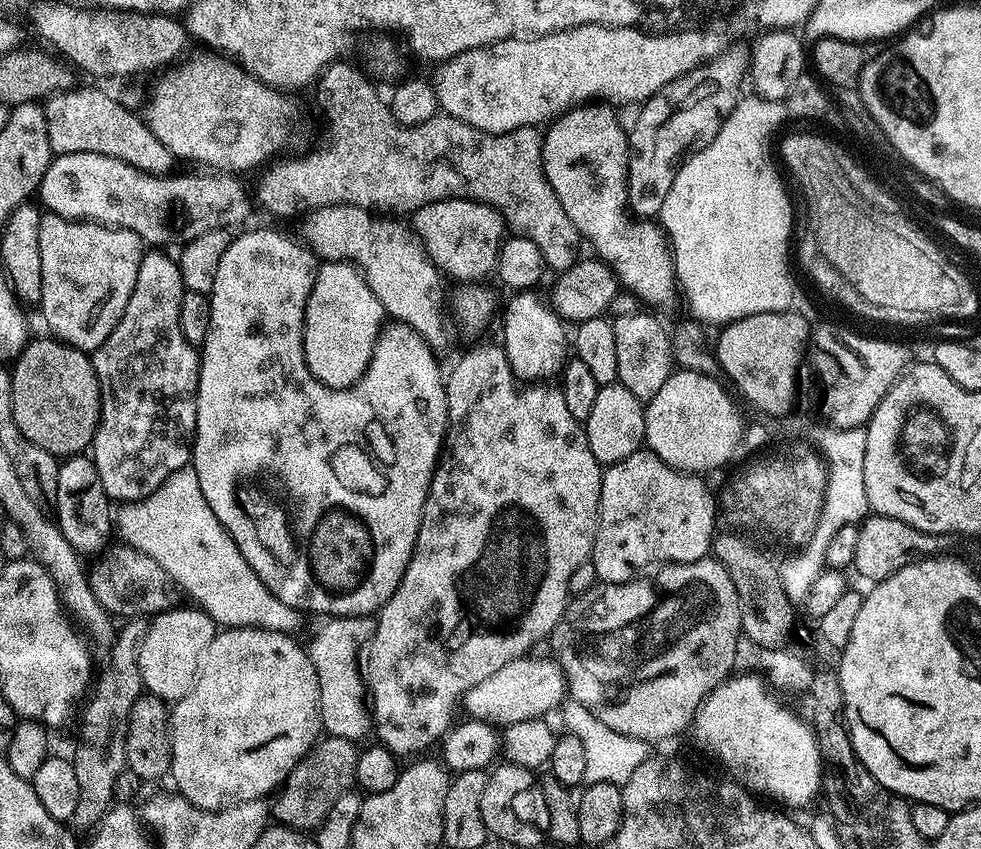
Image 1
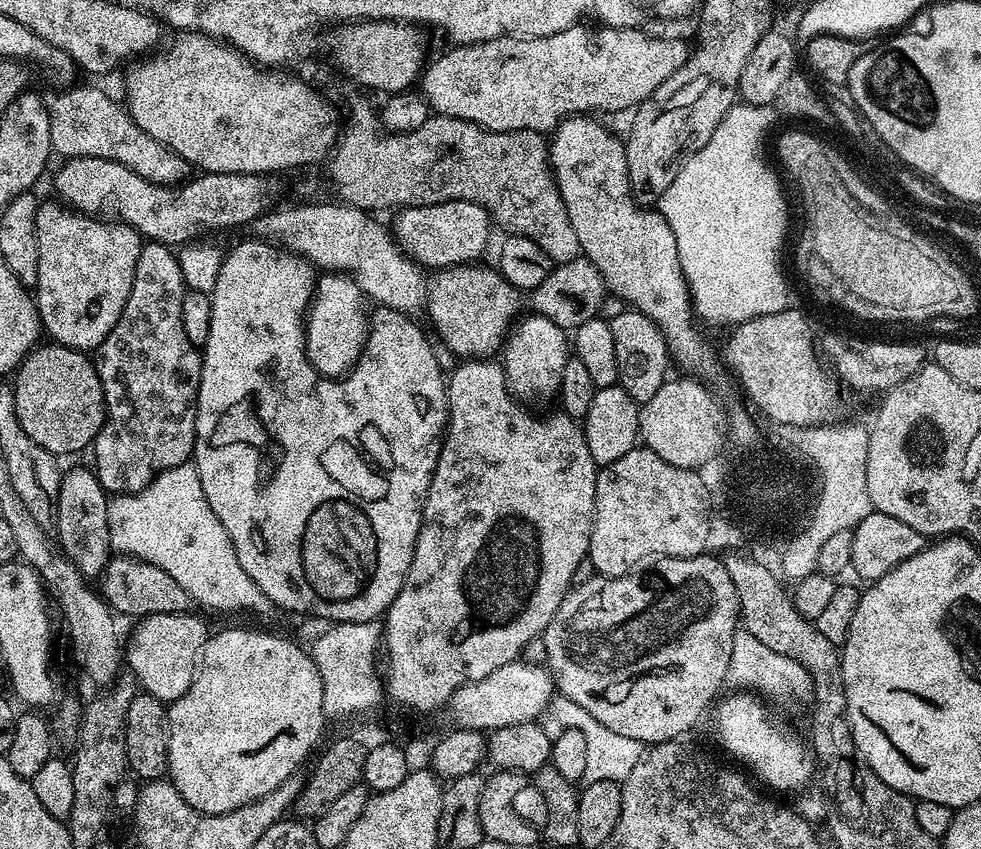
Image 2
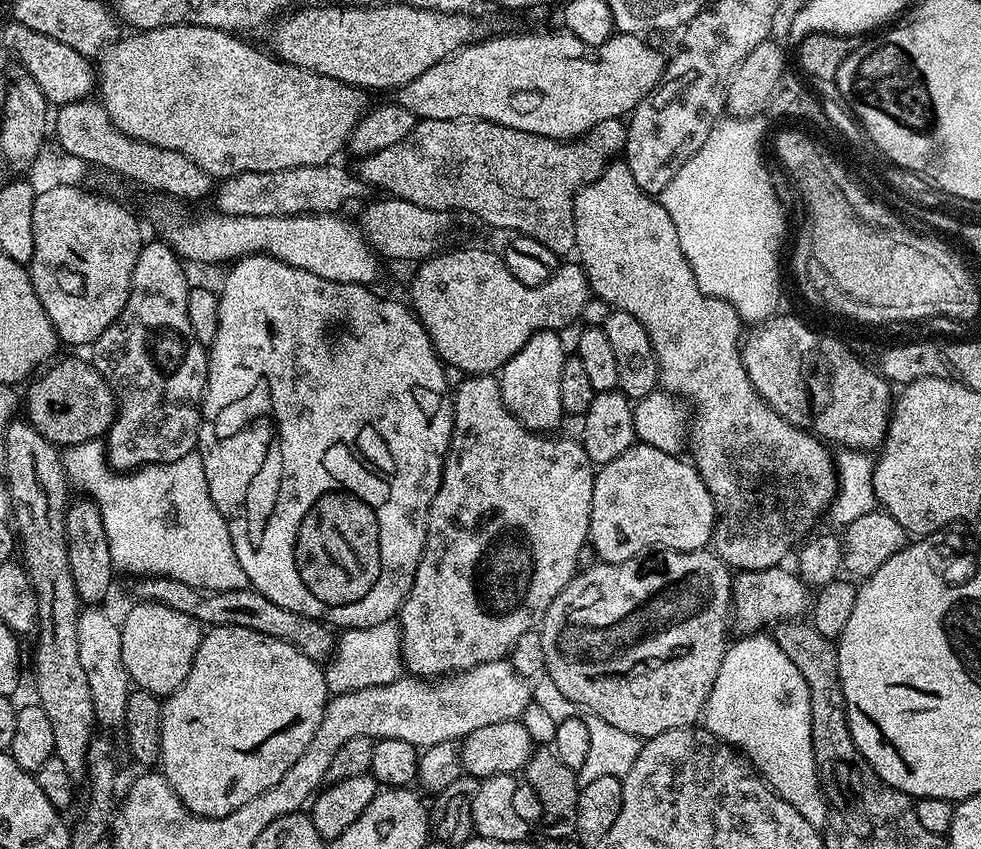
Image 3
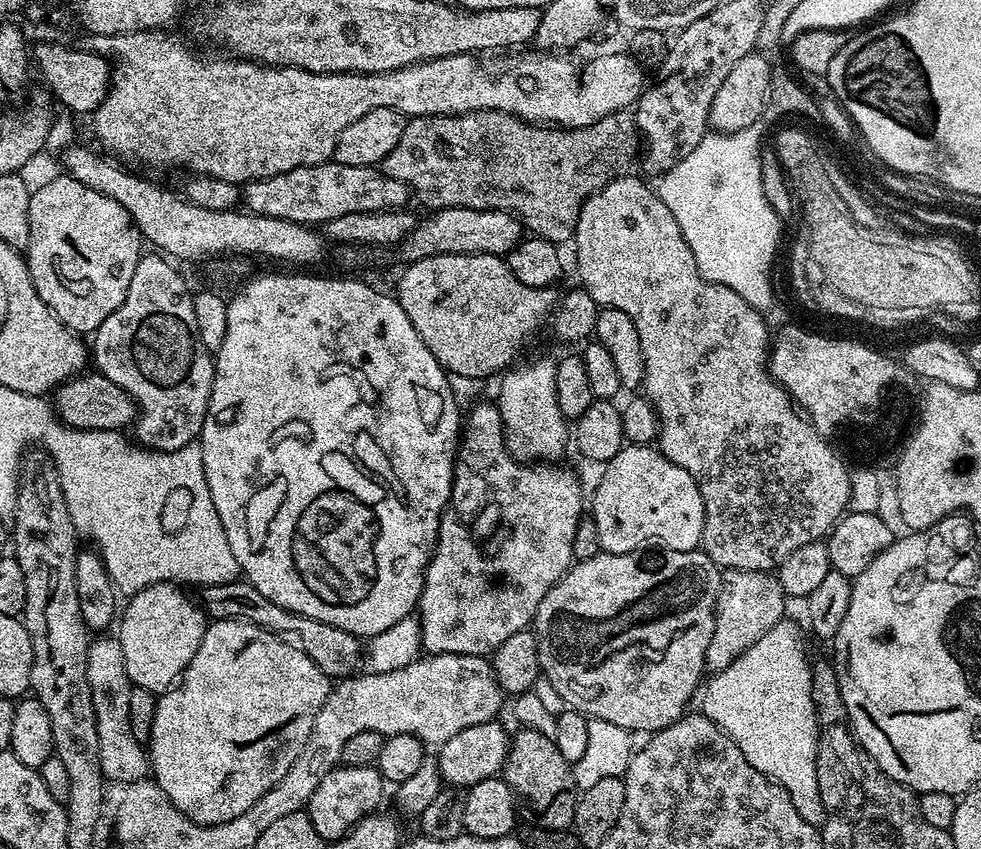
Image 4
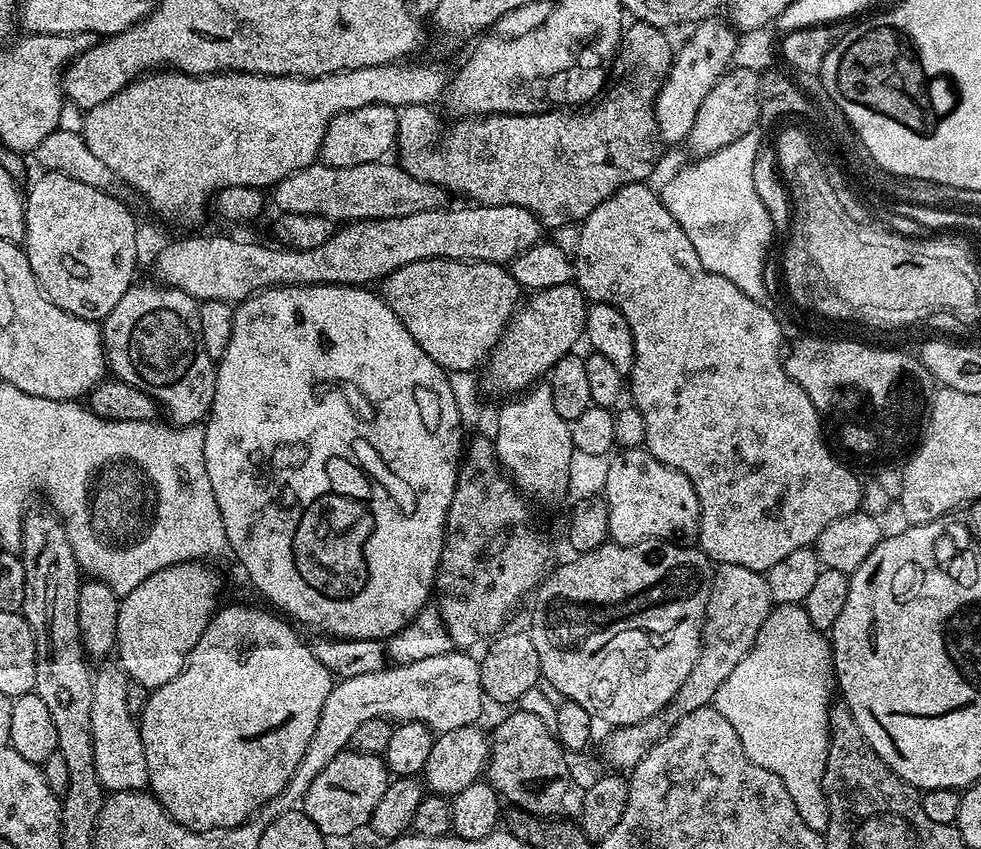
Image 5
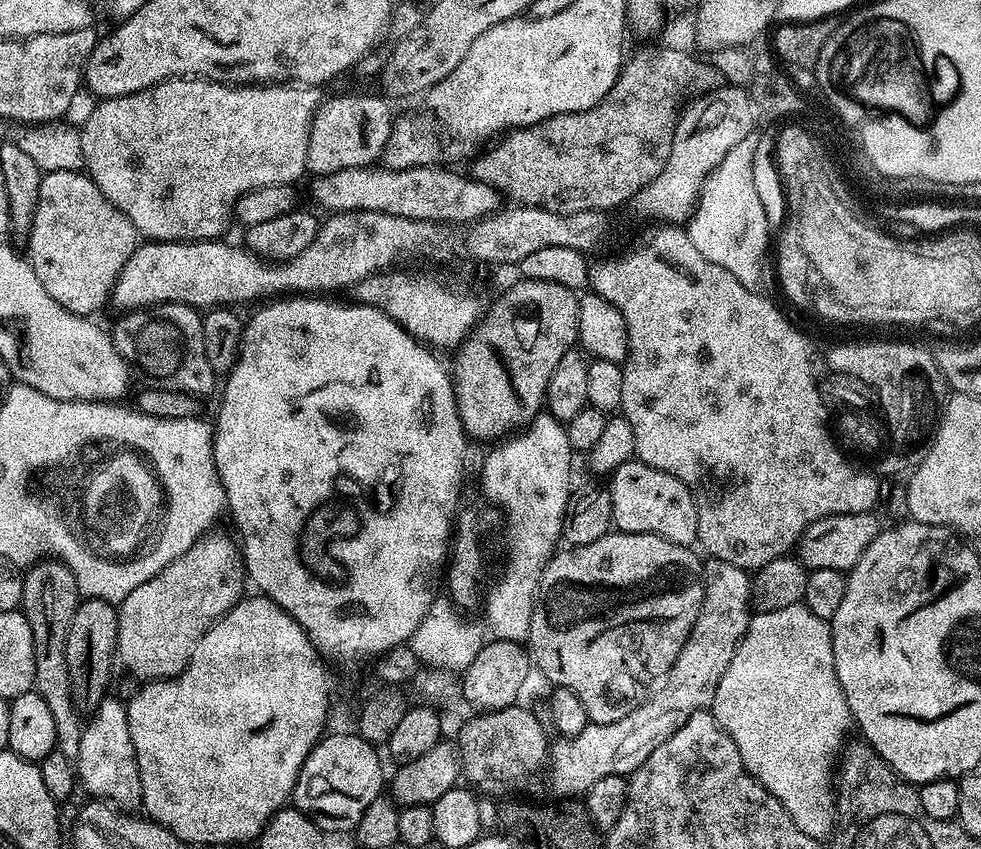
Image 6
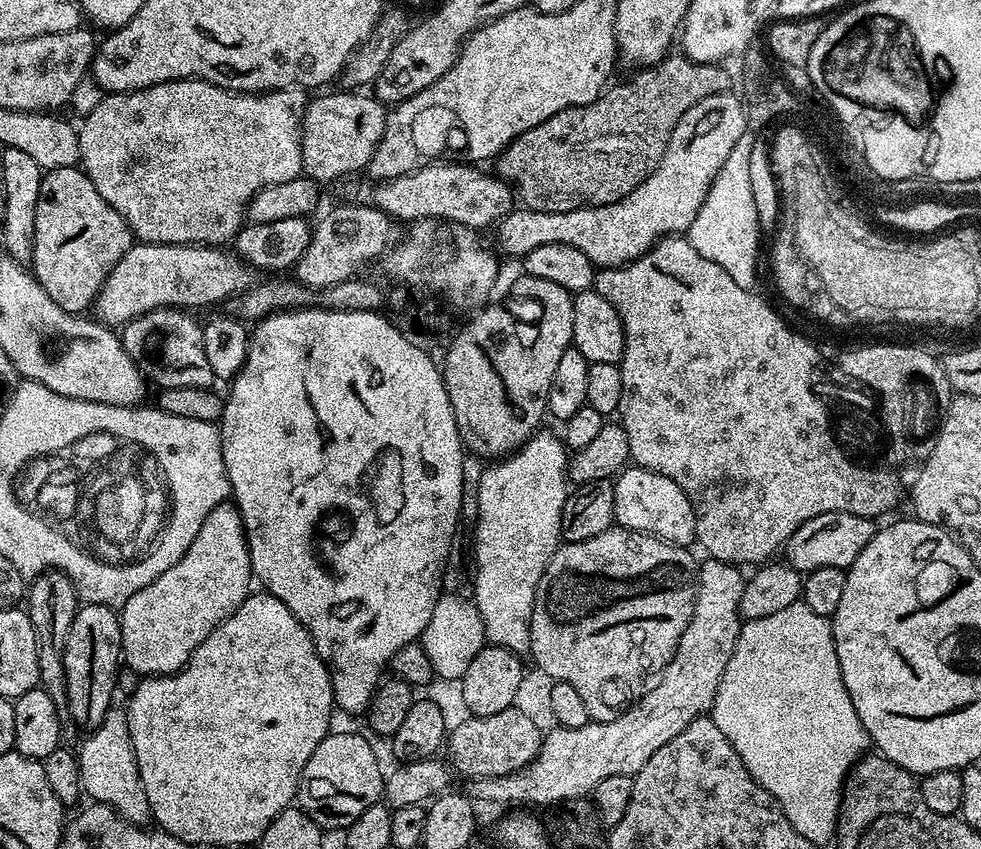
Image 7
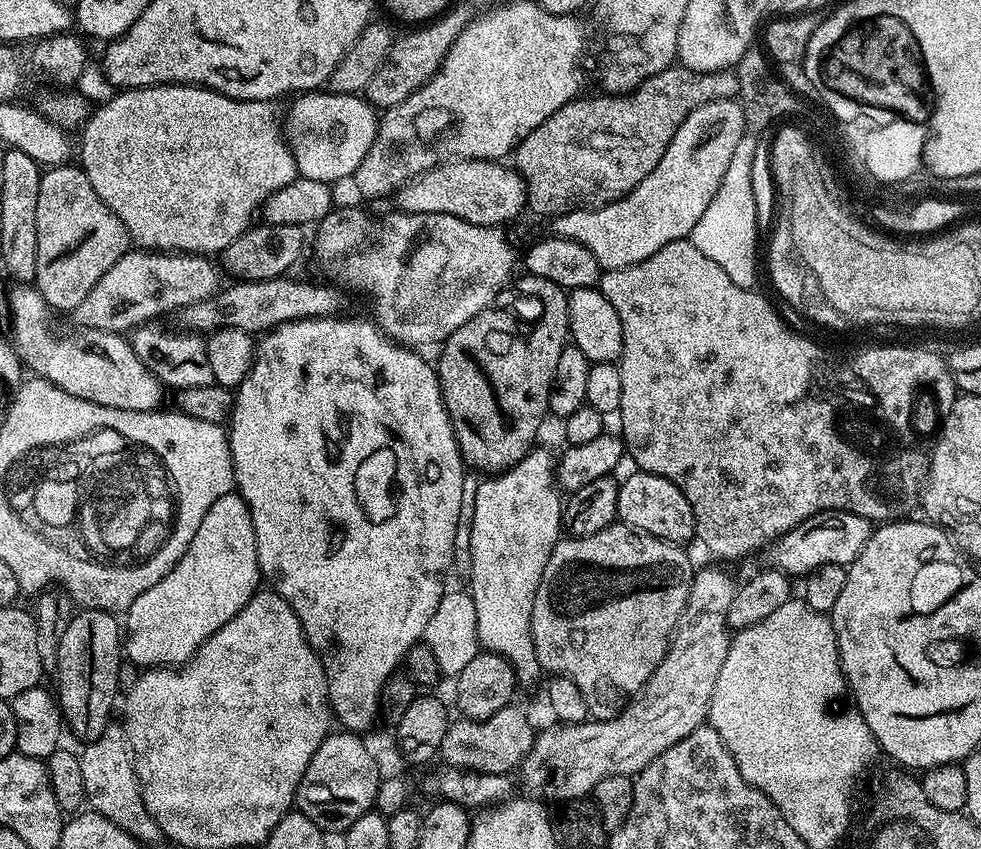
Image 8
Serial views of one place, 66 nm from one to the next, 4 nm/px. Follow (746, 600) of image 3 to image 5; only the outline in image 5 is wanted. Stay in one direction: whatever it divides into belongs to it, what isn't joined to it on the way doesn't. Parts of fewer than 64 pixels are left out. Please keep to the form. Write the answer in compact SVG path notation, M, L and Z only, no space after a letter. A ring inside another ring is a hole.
M716 564L712 573L712 593L706 606L704 634L700 642L698 662L694 662L694 670L690 670L686 682L678 690L678 694L664 710L646 718L637 724L625 728L613 727L612 732L604 740L604 756L616 770L631 770L638 761L648 753L690 710L707 708L715 701L718 686L730 678L734 666L742 662L742 658L754 646L758 638L758 630L762 630L762 622L773 610L772 595L768 589L767 579L754 570L746 570L746 566L733 564Z

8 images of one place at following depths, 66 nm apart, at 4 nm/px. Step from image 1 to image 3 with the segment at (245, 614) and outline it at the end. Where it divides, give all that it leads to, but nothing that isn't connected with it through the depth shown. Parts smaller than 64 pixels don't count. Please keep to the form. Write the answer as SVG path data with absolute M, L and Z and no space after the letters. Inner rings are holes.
M100 440L71 445L62 459L69 485L75 491L77 488L87 499L95 500L100 508L102 526L106 528L106 542L110 542L112 567L117 573L129 572L132 578L178 578L178 582L186 582L186 586L205 588L208 592L238 592L249 587L246 574L238 562L238 554L234 554L228 524L210 498L206 470L199 451L186 454L174 462L146 464L135 472L123 474L117 474L109 467L106 448Z

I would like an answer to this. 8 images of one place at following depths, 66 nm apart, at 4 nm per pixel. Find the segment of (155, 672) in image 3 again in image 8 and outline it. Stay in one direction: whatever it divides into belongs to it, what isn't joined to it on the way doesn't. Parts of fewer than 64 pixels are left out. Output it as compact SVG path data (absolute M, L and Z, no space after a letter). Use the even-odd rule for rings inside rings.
M235 491L227 492L202 518L202 526L190 538L190 546L178 558L176 565L150 590L138 594L126 613L126 656L141 666L179 666L187 662L230 618L234 618L250 602L262 584L258 566L258 550L252 525L252 510Z

